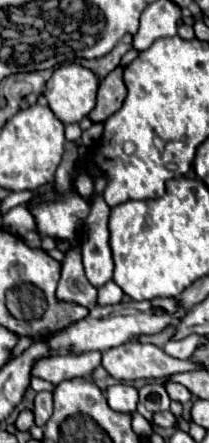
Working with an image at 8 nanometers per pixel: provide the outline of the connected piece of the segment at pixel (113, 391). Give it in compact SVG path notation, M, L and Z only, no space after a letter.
M115 384L107 388L107 402L115 412L131 414L137 406L137 390L129 384Z

